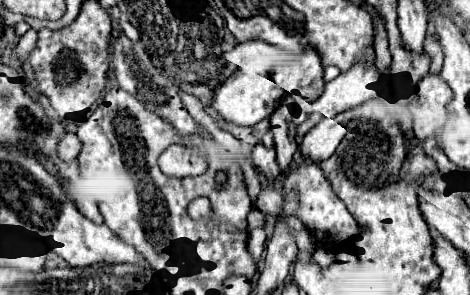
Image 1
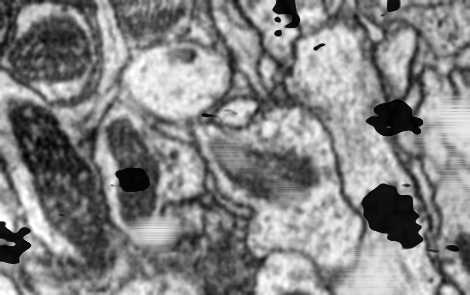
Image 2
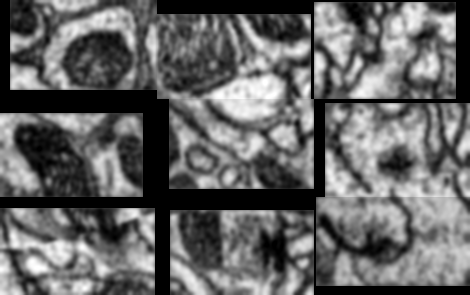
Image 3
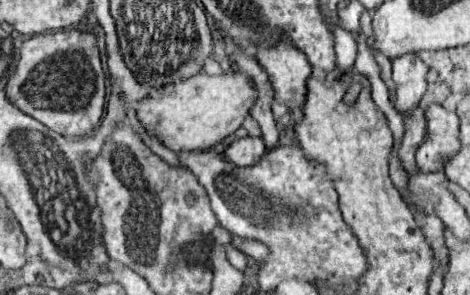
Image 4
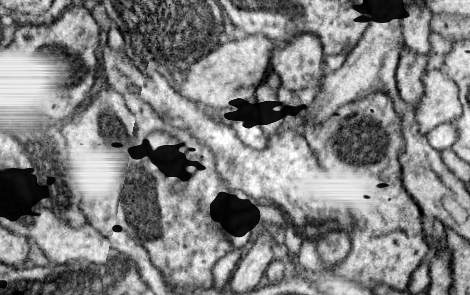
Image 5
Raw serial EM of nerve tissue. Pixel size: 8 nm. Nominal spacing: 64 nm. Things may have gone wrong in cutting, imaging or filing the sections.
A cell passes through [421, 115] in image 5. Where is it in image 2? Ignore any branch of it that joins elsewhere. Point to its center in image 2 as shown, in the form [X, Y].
[439, 97]

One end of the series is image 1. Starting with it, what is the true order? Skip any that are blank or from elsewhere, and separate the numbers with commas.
1, 5, 3, 4, 2

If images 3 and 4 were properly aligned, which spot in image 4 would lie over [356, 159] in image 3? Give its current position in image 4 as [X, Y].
[317, 163]

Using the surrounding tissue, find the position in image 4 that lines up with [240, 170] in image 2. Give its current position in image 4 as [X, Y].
[246, 206]

